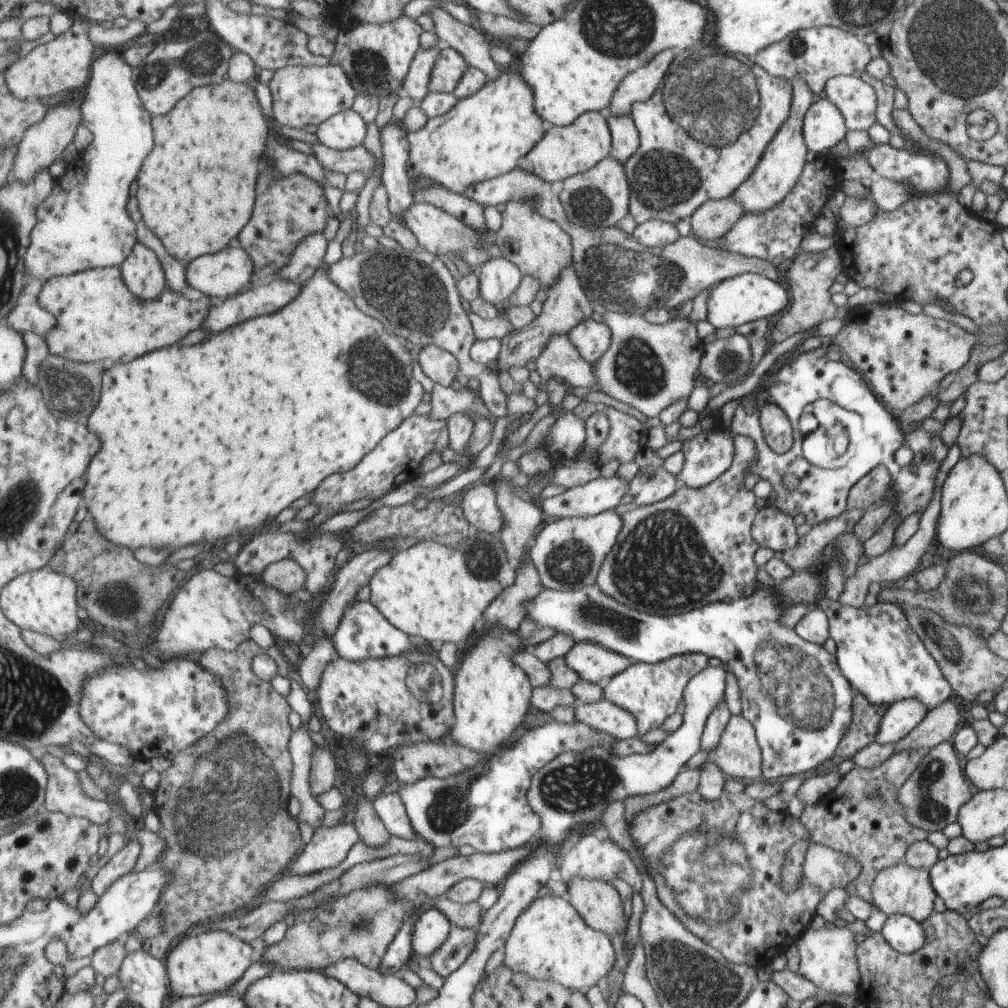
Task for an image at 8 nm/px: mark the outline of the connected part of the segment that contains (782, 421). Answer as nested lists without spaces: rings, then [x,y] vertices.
[[[768,404],[760,410],[760,422],[768,446],[776,454],[784,454],[795,444],[794,424],[779,406]]]

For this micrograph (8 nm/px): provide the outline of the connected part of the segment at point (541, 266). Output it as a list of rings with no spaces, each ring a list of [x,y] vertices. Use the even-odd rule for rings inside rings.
[[[508,202],[506,206],[501,209],[502,225],[494,237],[494,243],[500,249],[502,257],[506,258],[508,262],[516,264],[518,270],[521,270],[523,276],[532,276],[536,280],[540,280],[542,288],[552,286],[560,277],[568,266],[572,265],[572,241],[568,235],[559,225],[550,218],[546,218],[544,214],[540,214],[538,210],[534,210],[534,202]]]

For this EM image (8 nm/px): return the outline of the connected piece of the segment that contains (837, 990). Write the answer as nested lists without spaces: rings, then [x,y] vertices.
[[[834,922],[818,930],[808,928],[796,946],[800,959],[798,974],[808,978],[812,984],[816,984],[819,990],[834,994],[856,995],[860,986],[858,961],[854,956],[856,946],[858,944],[854,942],[854,932],[848,930],[845,923]]]

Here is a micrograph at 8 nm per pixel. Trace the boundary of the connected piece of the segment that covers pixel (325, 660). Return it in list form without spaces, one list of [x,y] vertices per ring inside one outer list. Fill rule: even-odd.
[[[334,636],[332,638],[317,638],[315,644],[307,650],[304,660],[300,663],[300,675],[303,684],[314,697],[320,688],[324,671],[330,662],[338,656]]]

